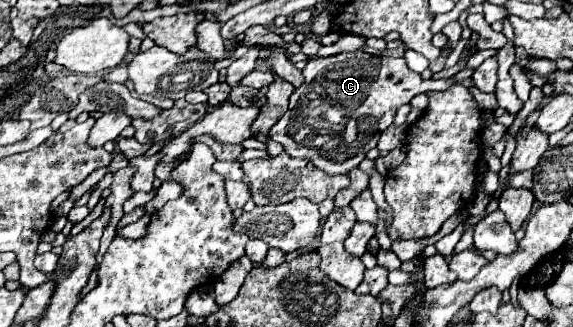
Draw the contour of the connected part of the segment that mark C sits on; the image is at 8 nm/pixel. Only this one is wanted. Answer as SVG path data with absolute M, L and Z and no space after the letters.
M353 51L353 57L349 53L341 53L335 57L327 57L327 59L311 59L307 61L303 75L305 75L305 83L293 91L289 99L289 111L277 121L277 125L273 125L273 129L269 129L269 139L281 143L283 149L291 157L309 159L317 169L331 173L331 175L339 175L339 173L345 175L351 169L355 169L365 159L367 151L377 147L381 131L385 131L393 123L397 109L409 103L415 95L427 93L427 91L443 91L455 83L461 83L467 89L473 87L471 79L425 81L419 73L407 67L403 57L395 59L395 57L385 57L385 55L371 55L367 51Z

